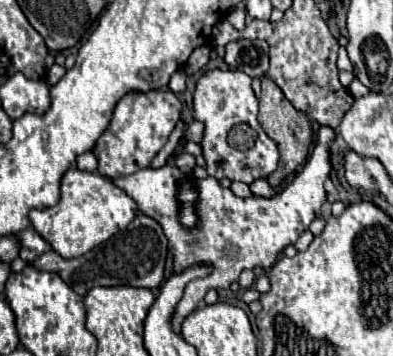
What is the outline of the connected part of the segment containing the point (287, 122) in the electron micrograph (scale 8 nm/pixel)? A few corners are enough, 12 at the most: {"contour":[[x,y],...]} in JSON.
{"contour":[[263,78],[259,122],[277,142],[275,188],[305,164],[313,144],[309,116]]}

